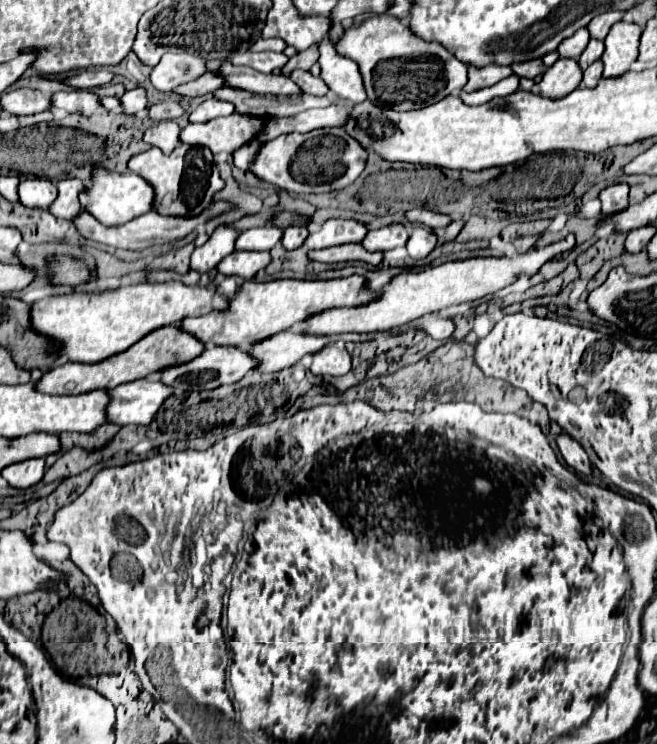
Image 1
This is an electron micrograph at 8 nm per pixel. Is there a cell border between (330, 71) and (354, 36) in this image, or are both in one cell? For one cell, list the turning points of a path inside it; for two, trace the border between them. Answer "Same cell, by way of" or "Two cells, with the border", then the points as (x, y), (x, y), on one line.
Two cells, with the border (346, 28), (343, 37), (340, 38), (339, 42), (335, 43), (336, 52), (339, 52), (340, 56), (352, 59), (359, 66), (367, 100)

